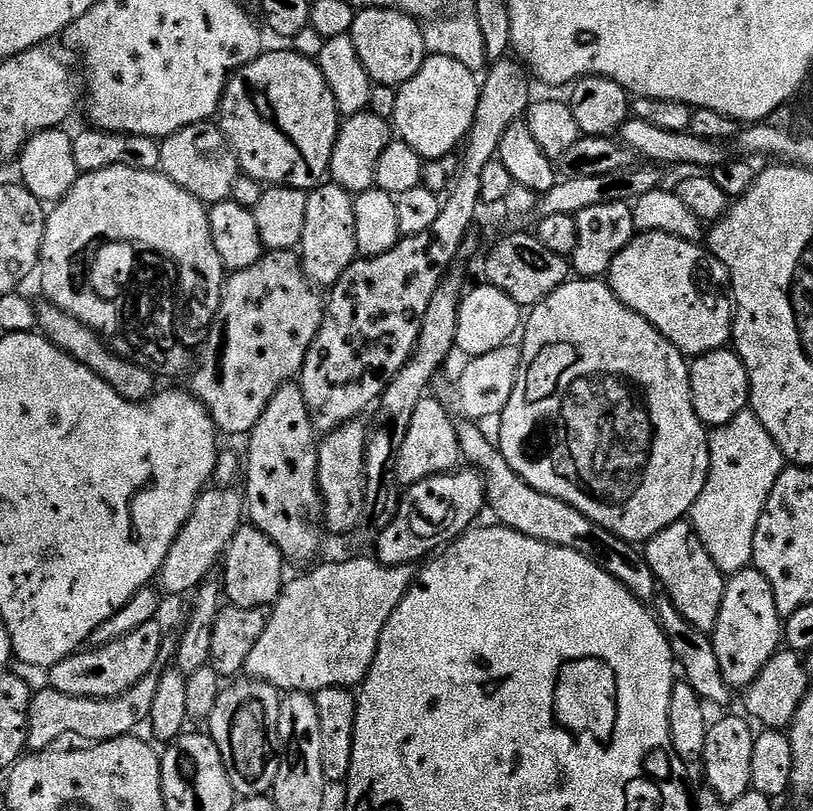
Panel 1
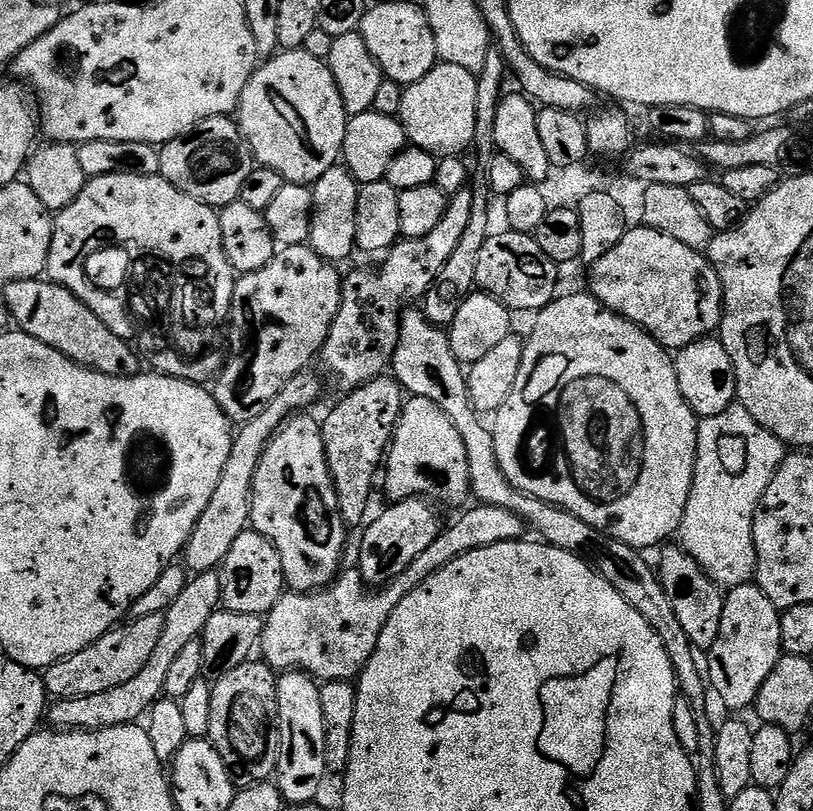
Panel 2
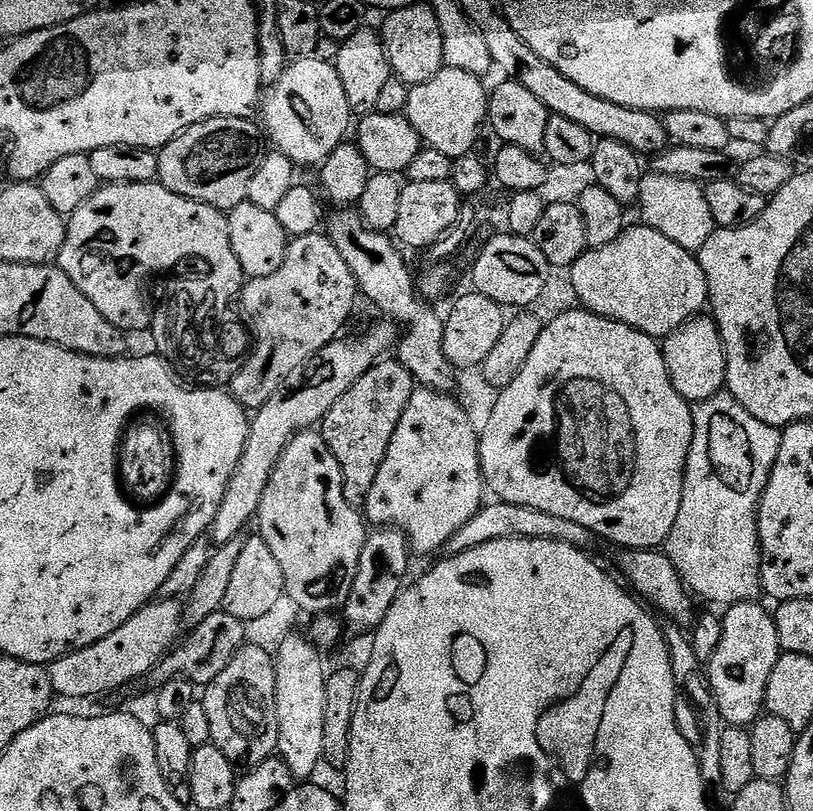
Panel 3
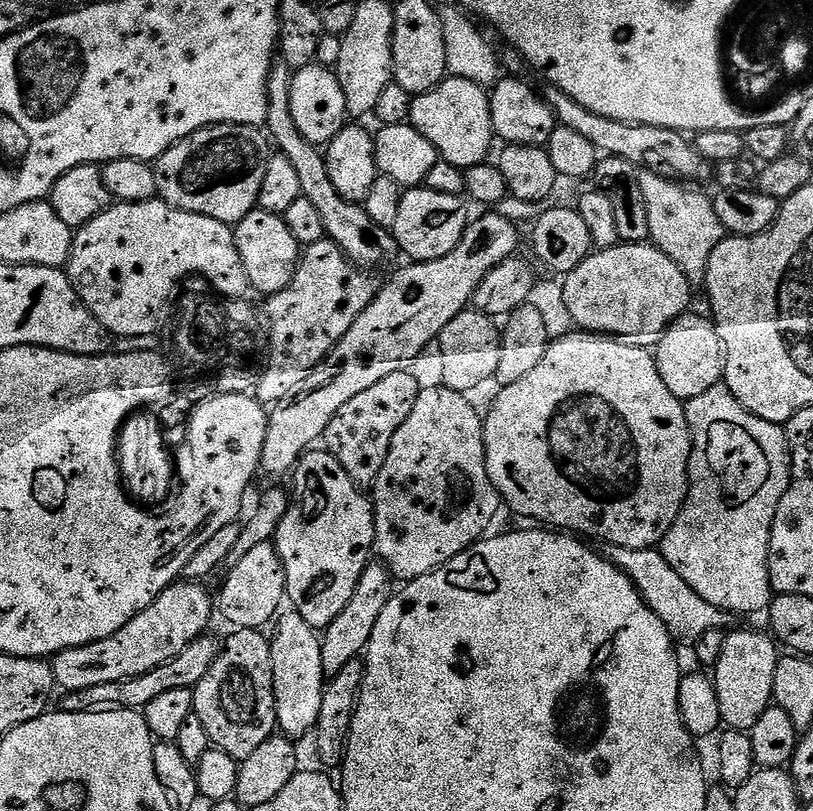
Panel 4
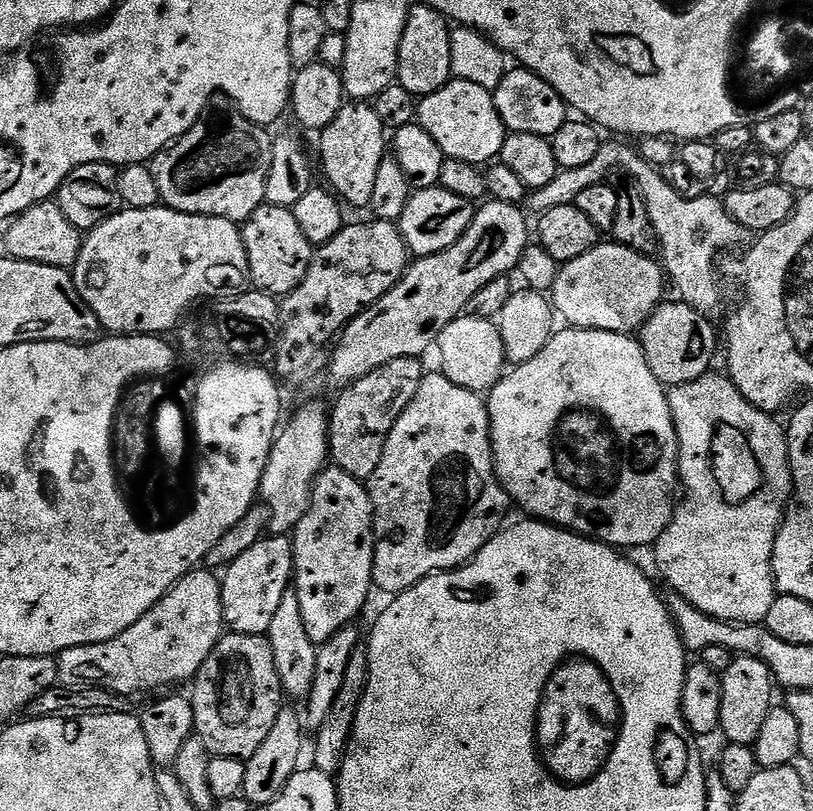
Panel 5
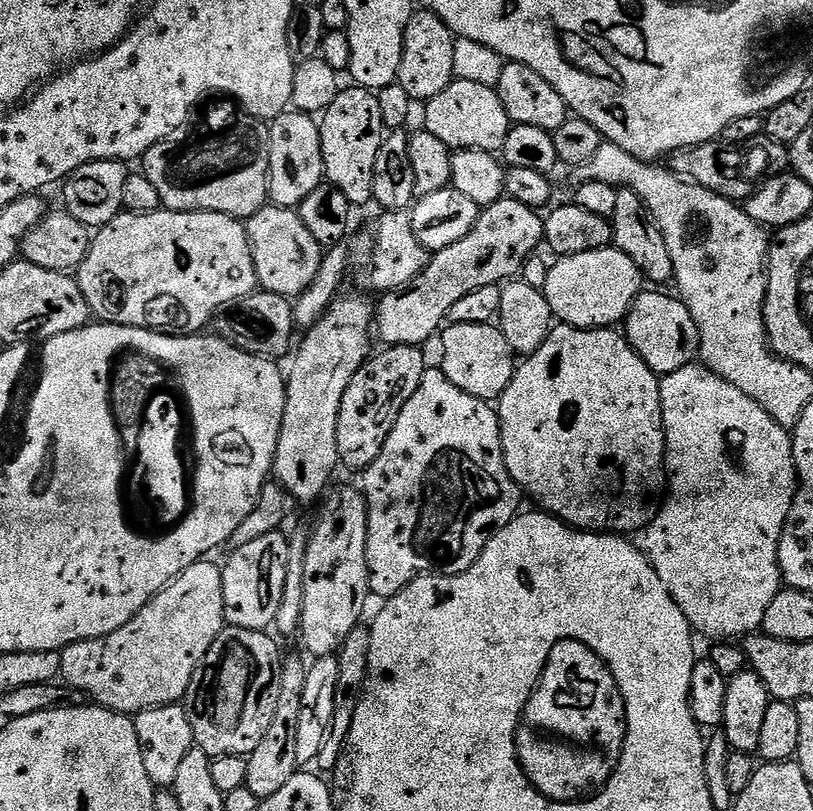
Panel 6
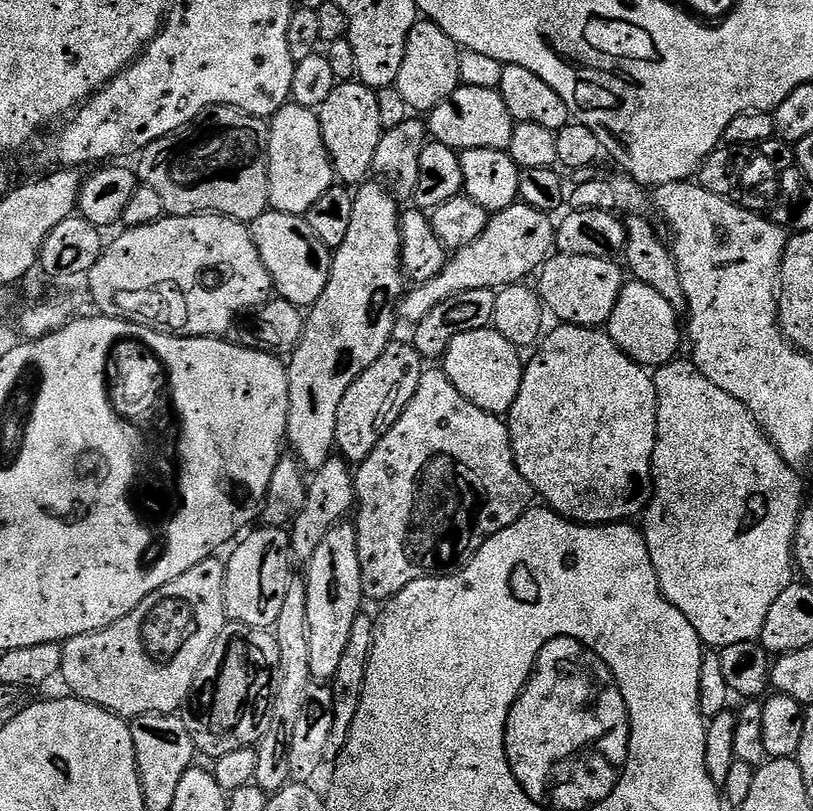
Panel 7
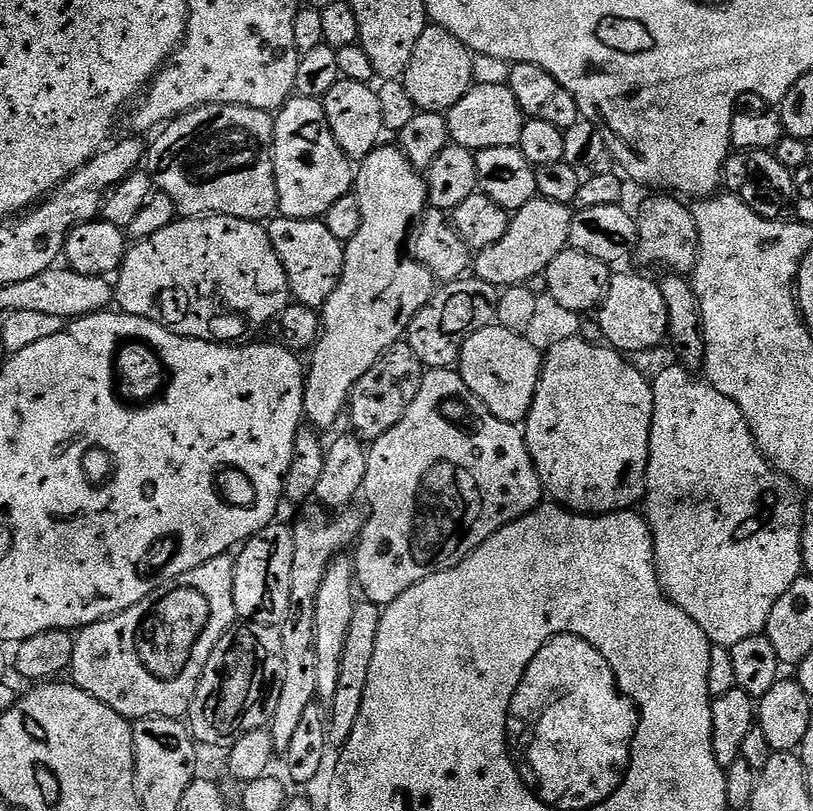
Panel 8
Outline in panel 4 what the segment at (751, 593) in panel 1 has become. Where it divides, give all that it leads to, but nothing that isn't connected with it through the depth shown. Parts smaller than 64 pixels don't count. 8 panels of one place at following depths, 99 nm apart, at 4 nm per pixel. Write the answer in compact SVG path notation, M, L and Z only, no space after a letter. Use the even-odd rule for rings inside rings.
M740 632L737 636L728 636L724 641L724 649L720 652L720 659L714 665L714 683L718 694L720 719L729 729L737 732L748 732L758 718L773 703L774 674L778 663L778 645L771 635L763 636L760 632Z

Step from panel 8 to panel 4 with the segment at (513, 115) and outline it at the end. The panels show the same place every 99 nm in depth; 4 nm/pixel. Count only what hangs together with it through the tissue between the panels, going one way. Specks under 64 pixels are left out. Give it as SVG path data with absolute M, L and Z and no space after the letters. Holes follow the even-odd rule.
M445 78L434 90L424 92L412 101L410 123L430 142L434 142L440 158L465 170L489 159L494 133L490 118L489 93L466 78Z

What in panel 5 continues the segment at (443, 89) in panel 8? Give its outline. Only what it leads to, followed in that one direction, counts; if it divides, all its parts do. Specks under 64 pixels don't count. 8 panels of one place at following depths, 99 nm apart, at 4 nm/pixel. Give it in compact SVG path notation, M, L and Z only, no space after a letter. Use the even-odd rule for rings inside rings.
M416 2L409 7L406 26L402 30L402 42L398 50L398 70L396 78L409 94L423 98L442 90L453 79L450 66L449 21L438 10Z

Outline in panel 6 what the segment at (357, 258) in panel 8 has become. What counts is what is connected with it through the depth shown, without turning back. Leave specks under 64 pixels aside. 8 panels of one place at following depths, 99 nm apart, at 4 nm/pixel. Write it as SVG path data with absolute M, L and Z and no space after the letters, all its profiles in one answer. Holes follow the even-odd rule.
M366 297L357 300L333 300L331 306L320 315L320 319L307 329L304 341L295 349L291 357L292 369L286 372L286 406L284 407L284 421L276 447L276 460L272 464L275 483L280 484L292 495L293 501L312 504L324 492L328 479L332 476L332 467L340 464L338 442L336 441L336 427L338 426L338 410L342 402L342 394L346 394L346 386L354 378L364 361L370 355L368 349L368 332L374 328L374 304Z

